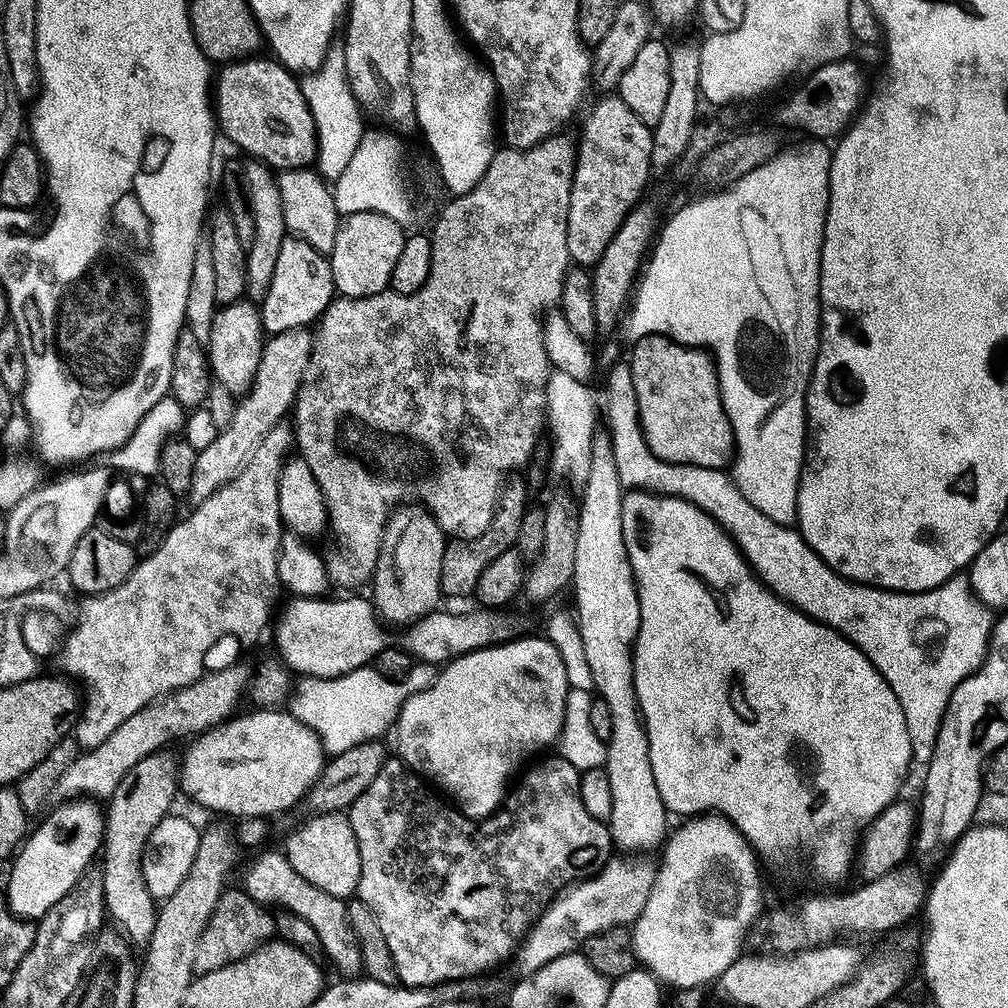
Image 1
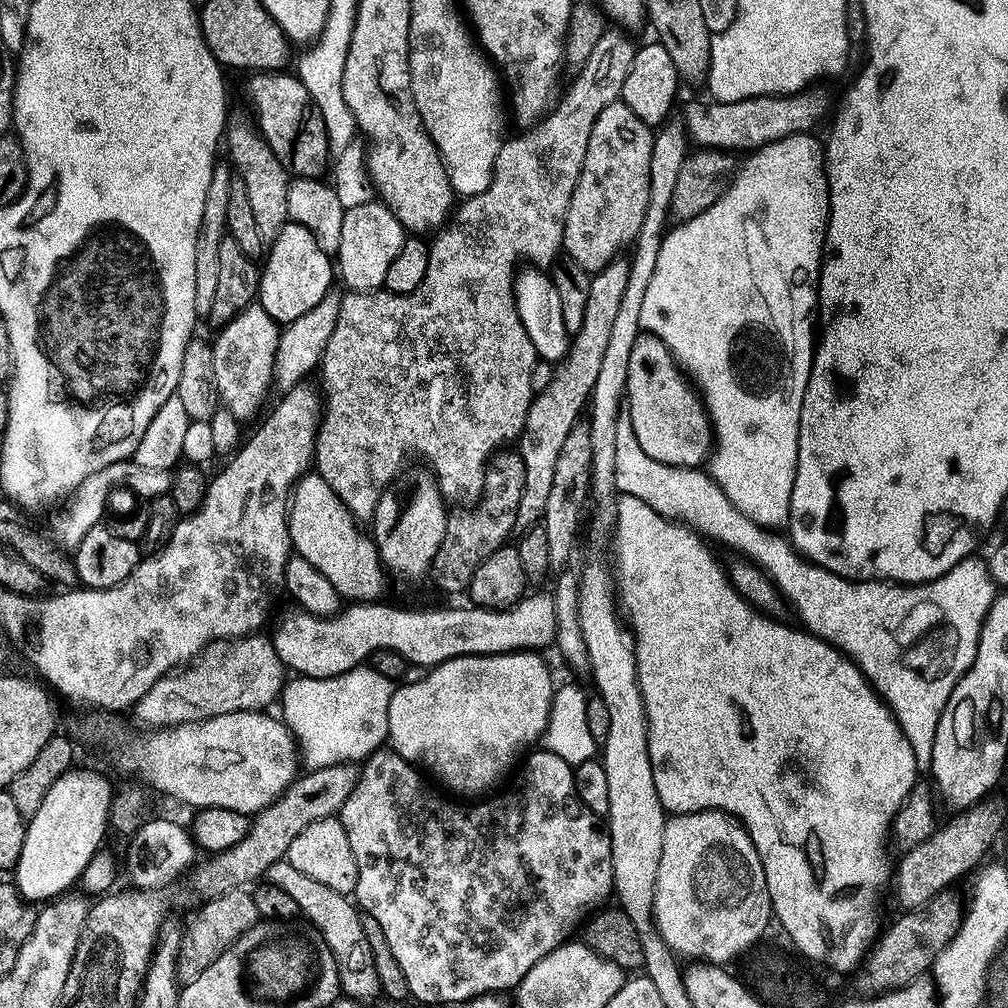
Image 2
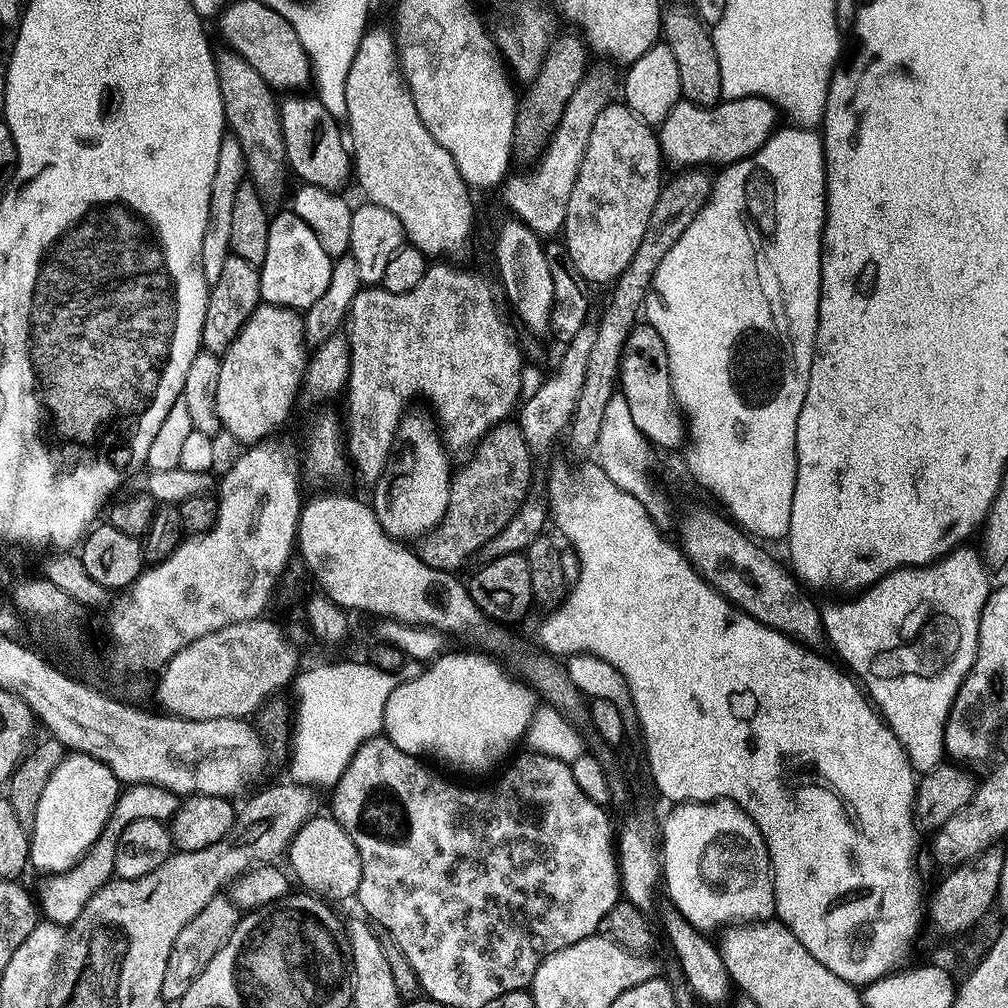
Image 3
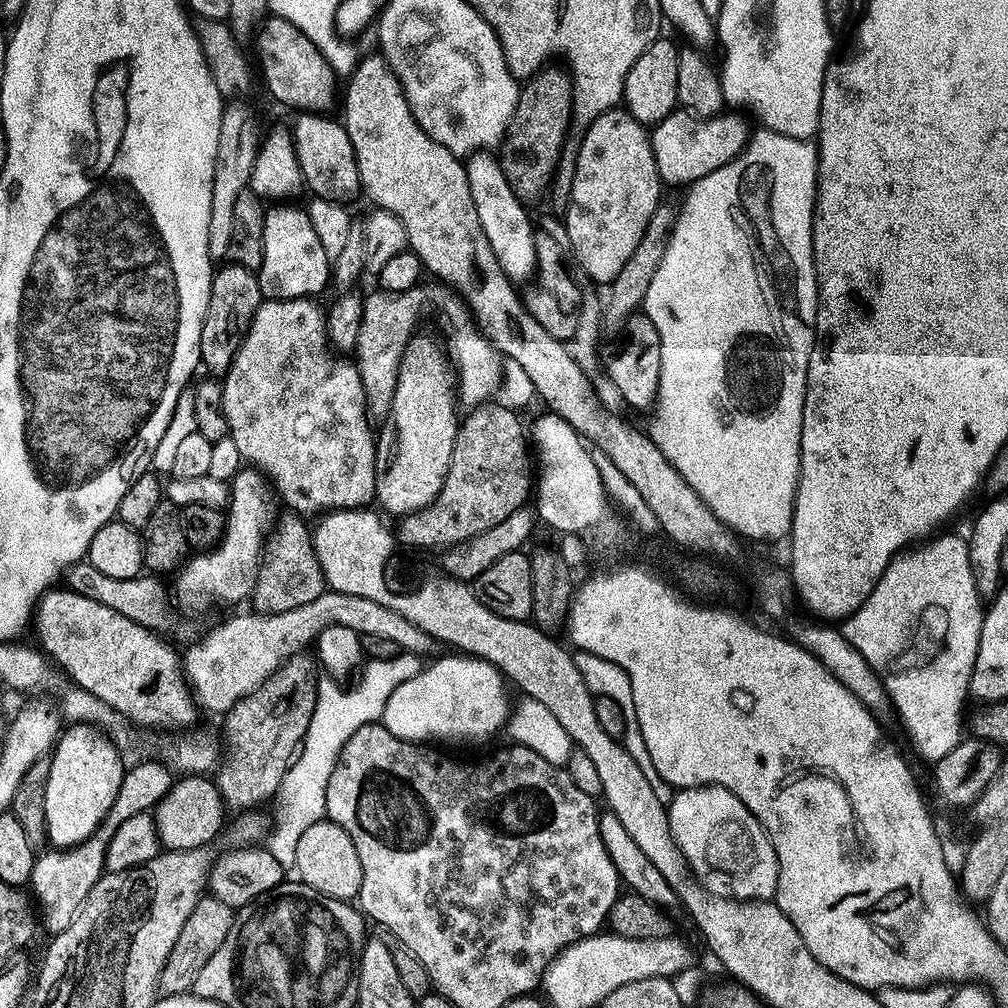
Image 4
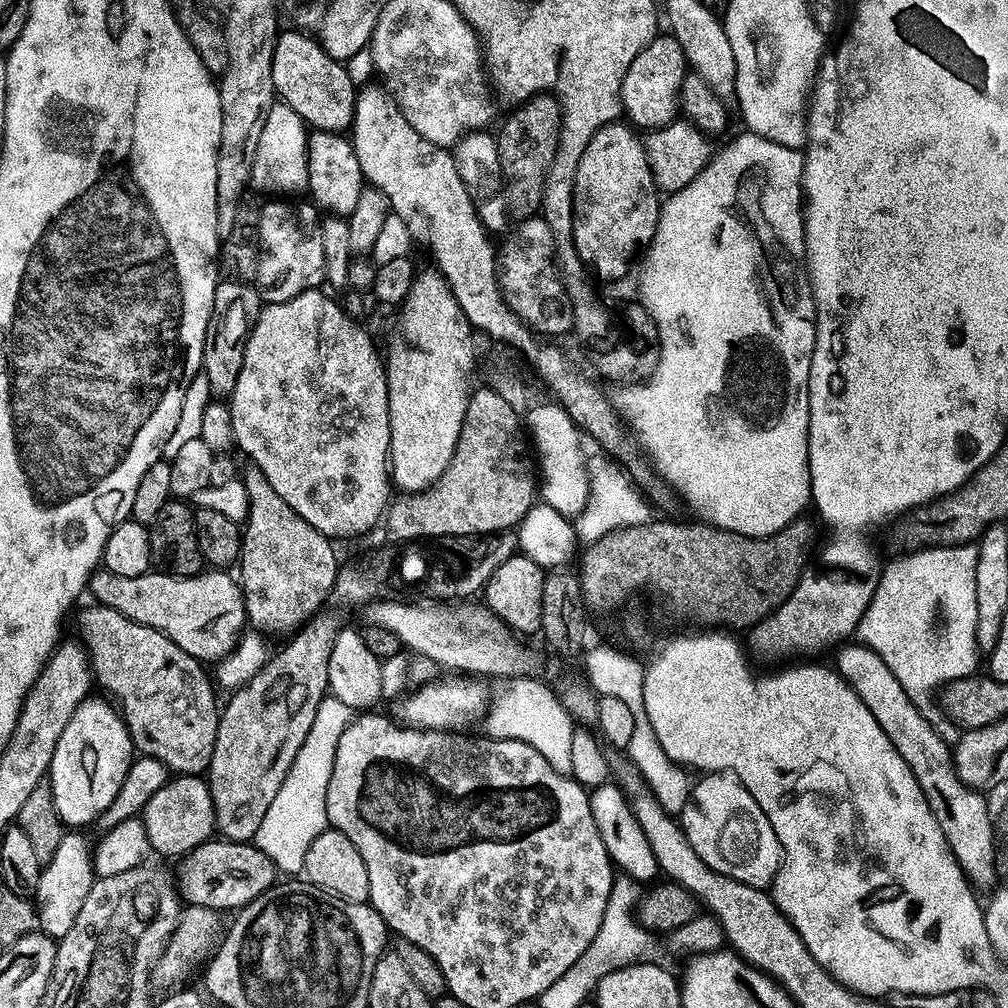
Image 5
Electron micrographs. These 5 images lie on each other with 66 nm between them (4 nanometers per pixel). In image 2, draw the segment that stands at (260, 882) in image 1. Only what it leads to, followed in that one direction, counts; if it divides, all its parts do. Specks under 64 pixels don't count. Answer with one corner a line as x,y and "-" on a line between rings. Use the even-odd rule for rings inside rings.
286,858
270,866
266,880
271,887
290,894
301,913
305,917
308,915
316,923
315,931
328,943
328,948
336,959
343,995
365,1002
371,1001
371,996
379,997
381,991
378,970
374,968
374,954
370,950
370,942
366,942
366,930
362,930
357,905
345,893
330,890
330,886
322,886
322,882
314,882
314,878
306,878
306,874
302,874
302,870
294,870
294,866

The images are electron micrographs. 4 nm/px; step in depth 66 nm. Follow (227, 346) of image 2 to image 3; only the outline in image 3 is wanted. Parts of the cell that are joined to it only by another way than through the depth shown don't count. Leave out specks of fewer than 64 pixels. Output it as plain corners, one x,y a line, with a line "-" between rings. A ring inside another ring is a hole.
261,302
219,359
217,416
221,429
234,434
234,438
238,438
244,446
269,439
287,422
292,407
297,407
298,393
304,383
304,369
308,366
310,352
306,347
303,315
294,308

